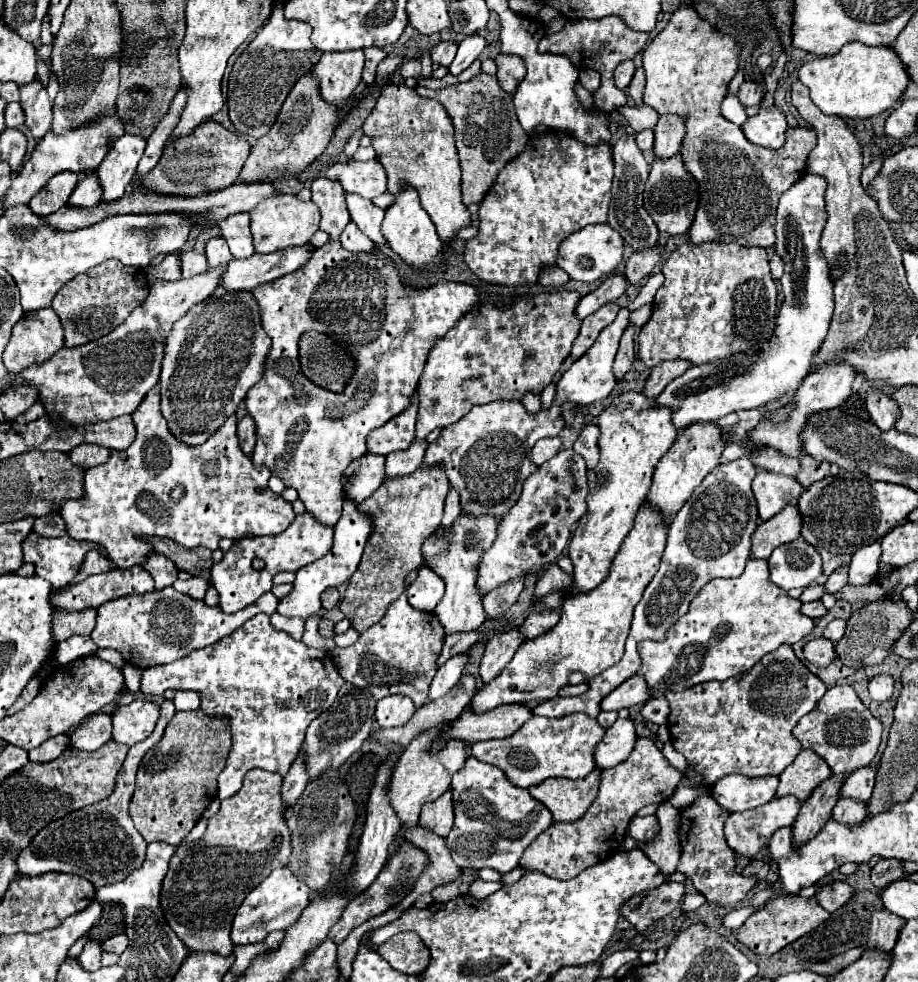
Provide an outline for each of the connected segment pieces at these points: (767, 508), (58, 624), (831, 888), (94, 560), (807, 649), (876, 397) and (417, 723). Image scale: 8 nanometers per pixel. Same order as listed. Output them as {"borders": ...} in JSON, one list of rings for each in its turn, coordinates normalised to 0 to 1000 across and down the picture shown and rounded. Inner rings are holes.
{"borders":[[[[828,479],[819,491],[819,499],[826,511],[826,525],[830,532],[847,523],[856,513],[865,511],[874,503],[874,495],[867,487],[852,483],[839,483]]],[[[57,617],[57,650],[61,656],[74,652],[81,646],[98,646],[102,642],[102,633],[105,633],[105,619],[74,623]]],[[[906,898],[906,900],[893,902],[887,914],[893,919],[893,923],[898,927],[908,929],[908,927],[913,927],[917,921],[922,921],[926,916],[928,908],[930,908],[930,904],[926,900],[922,900],[922,898]]],[[[102,558],[92,566],[92,572],[87,574],[87,580],[85,580],[85,585],[74,593],[74,597],[76,595],[83,595],[83,593],[89,593],[89,591],[94,591],[96,587],[100,587],[100,585],[109,585],[109,582],[120,582],[120,580],[124,580],[126,578],[126,574],[120,570],[120,568],[113,568],[109,562],[105,562]]],[[[887,650],[876,658],[876,668],[887,678],[902,678],[911,670],[908,654],[900,650]]],[[[948,393],[943,397],[943,415],[948,420],[948,426],[952,432],[956,432],[961,438],[967,438],[978,428],[978,411],[976,407],[965,401],[961,395]]],[[[505,686],[499,692],[499,697],[488,703],[488,707],[458,719],[440,739],[412,743],[410,752],[418,758],[429,756],[429,758],[434,758],[434,760],[438,758],[438,762],[442,762],[453,747],[458,747],[471,739],[477,739],[481,735],[490,735],[490,733],[499,731],[503,727],[503,723],[510,719],[510,715],[514,713],[516,705],[519,705],[519,690],[514,686]]]]}

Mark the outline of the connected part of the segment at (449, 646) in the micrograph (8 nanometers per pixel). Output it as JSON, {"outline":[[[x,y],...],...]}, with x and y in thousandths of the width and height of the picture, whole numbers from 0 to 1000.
{"outline":[[[497,644],[497,646],[486,646],[481,670],[477,672],[477,676],[481,678],[481,674],[486,674],[490,668],[510,662],[523,650],[529,650],[529,646],[527,644]]]}

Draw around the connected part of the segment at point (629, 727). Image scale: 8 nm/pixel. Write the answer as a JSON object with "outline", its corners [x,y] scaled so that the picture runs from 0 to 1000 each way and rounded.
{"outline":[[[673,731],[664,741],[660,741],[656,754],[647,764],[647,776],[651,782],[667,782],[680,776],[693,756],[691,737],[684,731]]]}

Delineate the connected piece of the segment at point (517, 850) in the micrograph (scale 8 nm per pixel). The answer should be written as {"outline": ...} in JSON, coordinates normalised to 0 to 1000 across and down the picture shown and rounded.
{"outline":[[[510,770],[508,780],[499,788],[495,788],[495,792],[492,792],[492,807],[495,807],[495,829],[497,829],[497,835],[495,835],[492,847],[486,853],[486,859],[488,859],[490,868],[492,868],[495,878],[501,884],[519,884],[519,886],[523,886],[523,884],[538,884],[545,890],[551,890],[551,888],[564,884],[571,866],[593,845],[597,845],[601,841],[601,837],[603,837],[599,825],[590,817],[580,813],[573,802],[560,800],[551,792],[551,788],[547,784],[542,784],[540,780],[521,776],[514,770]]]}

